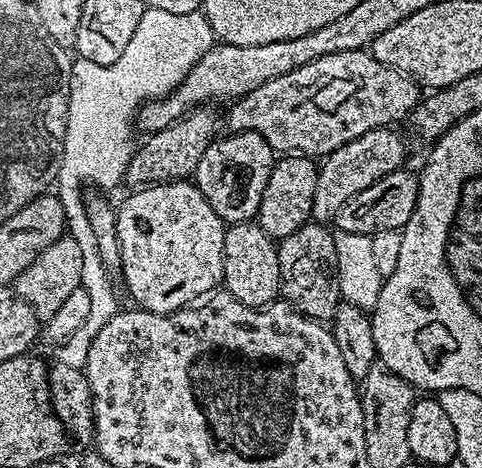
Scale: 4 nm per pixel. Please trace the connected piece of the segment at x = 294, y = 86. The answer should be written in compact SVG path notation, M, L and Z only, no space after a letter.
M353 50L352 52L336 52L332 56L320 56L320 60L312 60L308 64L304 64L304 68L296 68L292 72L284 72L280 76L276 76L272 80L268 80L264 84L260 84L260 88L256 88L252 92L248 92L243 98L237 99L229 107L230 111L226 114L226 130L237 132L240 130L255 130L260 136L264 136L264 140L268 140L268 144L282 156L305 156L315 160L321 160L327 154L331 154L336 148L340 148L344 144L348 144L354 138L364 136L364 132L372 132L383 128L393 127L394 122L409 119L411 112L416 109L420 101L419 83L410 78L407 74L401 74L396 68L392 68L388 64L384 64L380 60L376 60L374 55L366 50Z

